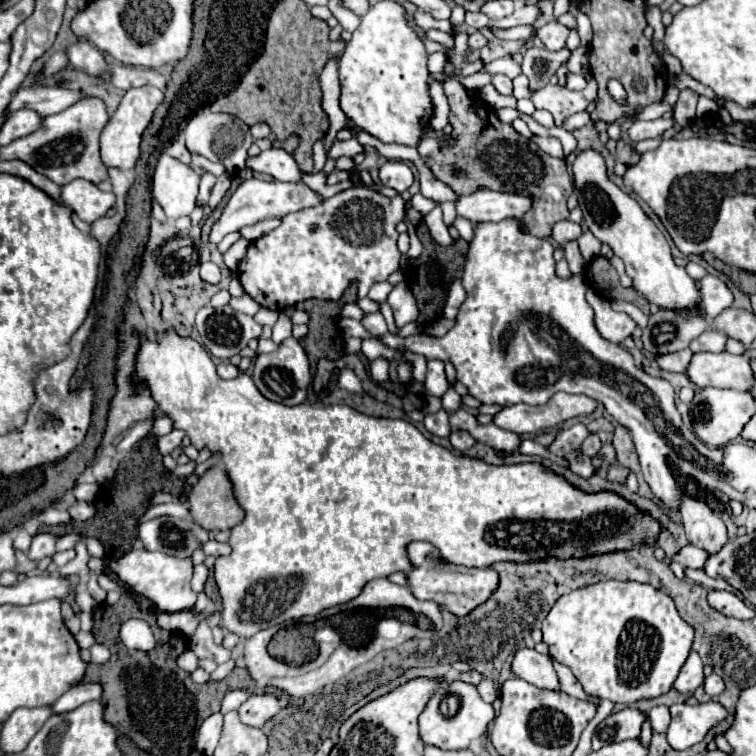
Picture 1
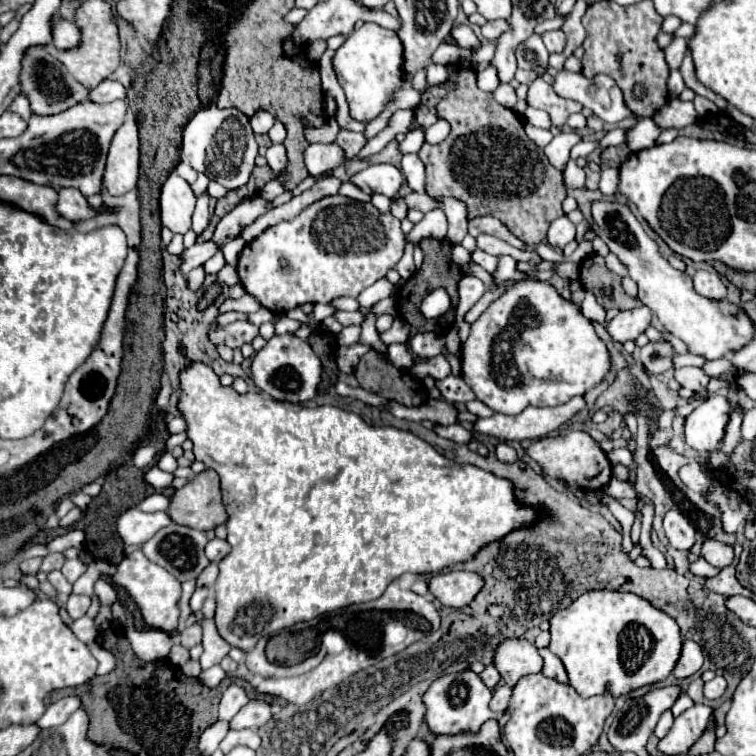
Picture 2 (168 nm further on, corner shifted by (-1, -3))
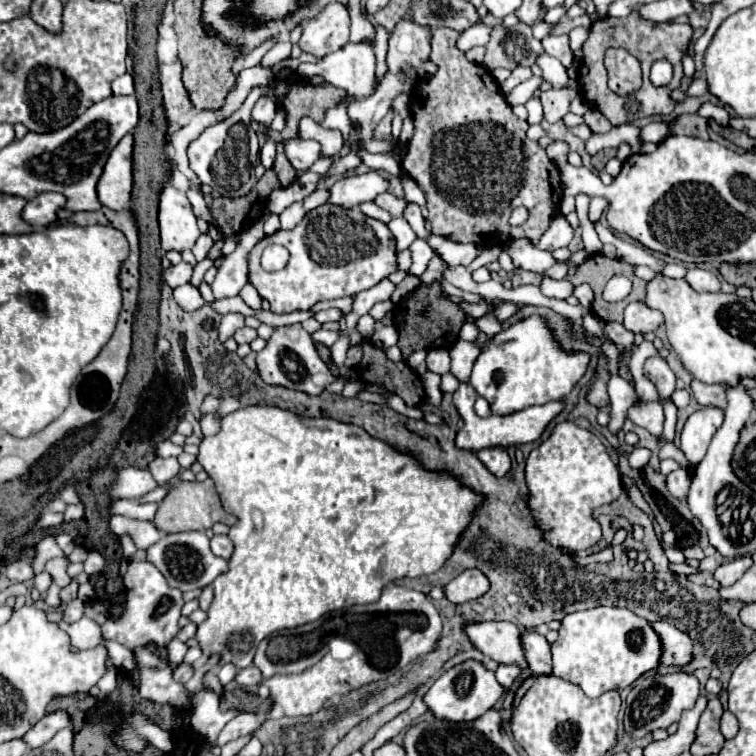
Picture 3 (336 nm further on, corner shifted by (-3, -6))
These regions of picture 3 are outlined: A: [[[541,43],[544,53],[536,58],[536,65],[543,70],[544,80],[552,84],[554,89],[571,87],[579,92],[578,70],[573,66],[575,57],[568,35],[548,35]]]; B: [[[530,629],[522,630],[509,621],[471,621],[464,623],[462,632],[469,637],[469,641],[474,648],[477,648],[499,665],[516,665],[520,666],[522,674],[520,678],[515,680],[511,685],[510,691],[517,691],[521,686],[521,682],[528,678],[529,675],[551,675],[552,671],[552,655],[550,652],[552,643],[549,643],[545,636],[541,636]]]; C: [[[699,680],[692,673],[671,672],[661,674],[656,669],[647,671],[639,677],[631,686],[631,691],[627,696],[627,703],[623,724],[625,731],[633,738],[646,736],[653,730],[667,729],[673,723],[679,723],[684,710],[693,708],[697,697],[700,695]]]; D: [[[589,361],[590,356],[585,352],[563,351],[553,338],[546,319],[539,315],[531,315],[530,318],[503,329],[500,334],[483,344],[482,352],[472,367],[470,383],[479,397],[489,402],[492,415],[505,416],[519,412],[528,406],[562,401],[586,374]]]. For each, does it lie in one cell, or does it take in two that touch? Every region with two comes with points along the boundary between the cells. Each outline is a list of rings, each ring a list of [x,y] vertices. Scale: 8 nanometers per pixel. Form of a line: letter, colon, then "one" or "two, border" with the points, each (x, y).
A: two, border (544, 53), (554, 57), (576, 79)
B: two, border (522, 630), (522, 650), (530, 674)
C: one
D: one

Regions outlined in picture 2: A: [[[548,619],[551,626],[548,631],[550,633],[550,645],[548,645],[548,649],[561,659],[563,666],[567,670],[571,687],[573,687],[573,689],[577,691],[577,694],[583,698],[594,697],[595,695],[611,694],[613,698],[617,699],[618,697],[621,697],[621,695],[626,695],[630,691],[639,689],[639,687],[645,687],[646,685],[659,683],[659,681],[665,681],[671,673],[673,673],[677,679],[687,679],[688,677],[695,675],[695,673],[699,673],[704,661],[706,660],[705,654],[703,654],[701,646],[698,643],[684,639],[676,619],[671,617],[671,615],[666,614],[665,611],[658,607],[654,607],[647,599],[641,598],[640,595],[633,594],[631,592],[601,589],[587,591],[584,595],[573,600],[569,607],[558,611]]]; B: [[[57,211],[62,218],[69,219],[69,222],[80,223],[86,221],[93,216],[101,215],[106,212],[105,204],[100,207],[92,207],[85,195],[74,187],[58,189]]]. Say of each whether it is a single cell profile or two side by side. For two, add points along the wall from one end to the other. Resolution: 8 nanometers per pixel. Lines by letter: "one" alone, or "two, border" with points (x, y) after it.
A: two, border (684, 639), (681, 644), (680, 655), (672, 668), (673, 672)
B: one

